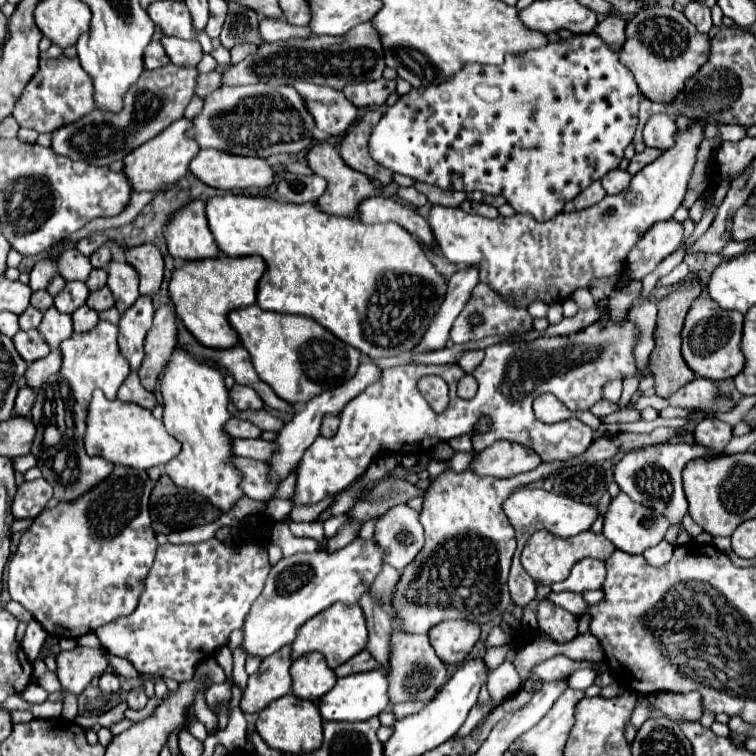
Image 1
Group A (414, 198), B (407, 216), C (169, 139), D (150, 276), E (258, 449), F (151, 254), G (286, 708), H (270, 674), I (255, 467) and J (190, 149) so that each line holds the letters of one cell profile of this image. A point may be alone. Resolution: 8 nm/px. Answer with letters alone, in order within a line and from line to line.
A
B
C J
D F
E
G
H
I

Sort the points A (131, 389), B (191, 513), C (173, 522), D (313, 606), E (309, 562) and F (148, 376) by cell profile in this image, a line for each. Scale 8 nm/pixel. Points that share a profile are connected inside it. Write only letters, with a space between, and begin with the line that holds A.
A
B C
D E
F

